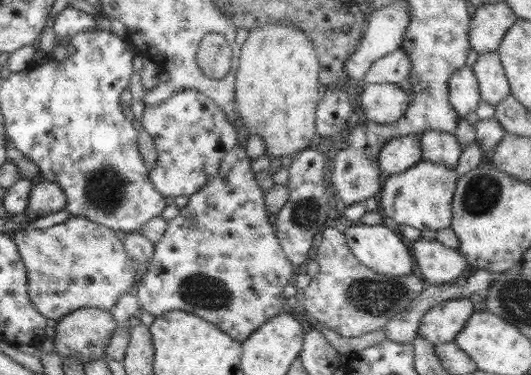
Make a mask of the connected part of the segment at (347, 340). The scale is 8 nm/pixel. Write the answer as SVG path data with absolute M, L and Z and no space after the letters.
M317 323L318 328L322 334L326 337L326 340L338 351L339 354L348 355L349 353L359 353L368 347L373 347L379 342L386 340L384 330L370 331L370 333L364 333L358 337L342 337L336 331L328 329L324 326L324 323Z

